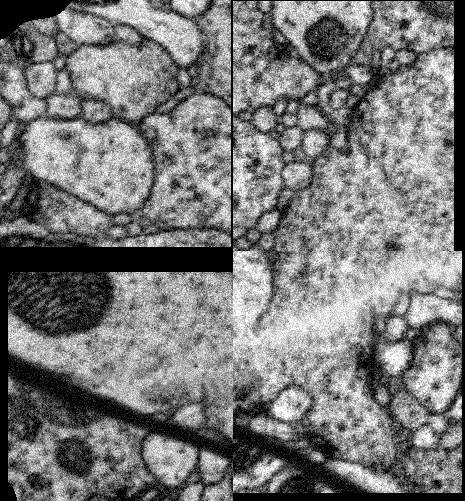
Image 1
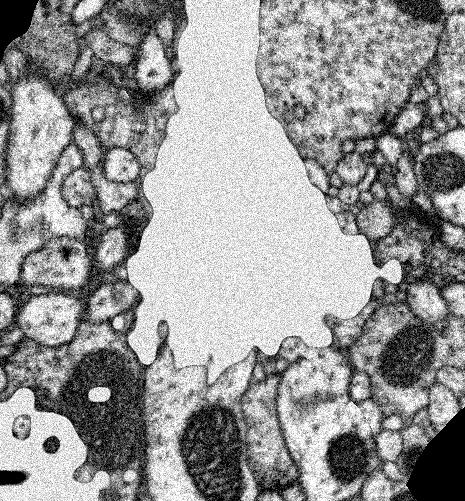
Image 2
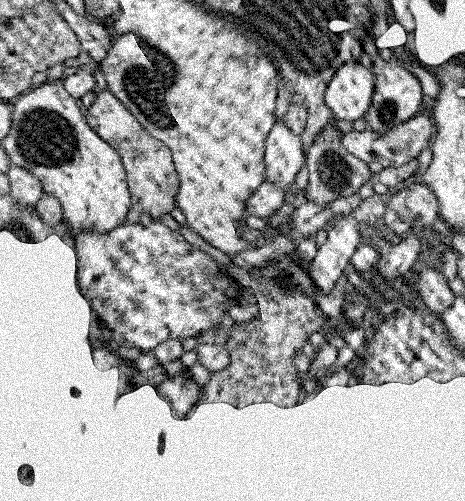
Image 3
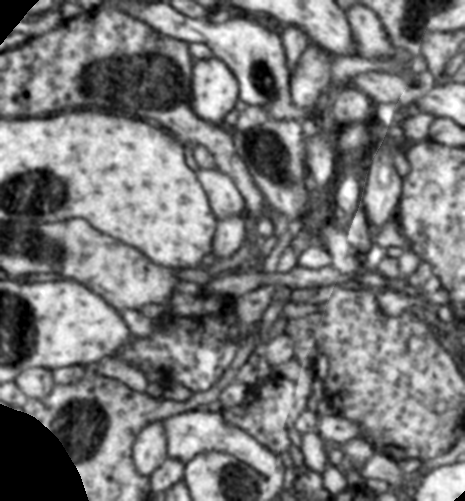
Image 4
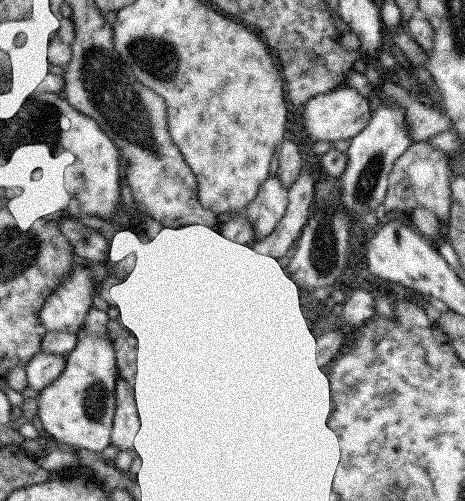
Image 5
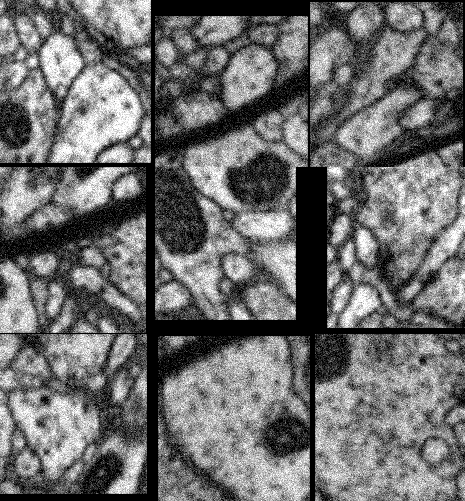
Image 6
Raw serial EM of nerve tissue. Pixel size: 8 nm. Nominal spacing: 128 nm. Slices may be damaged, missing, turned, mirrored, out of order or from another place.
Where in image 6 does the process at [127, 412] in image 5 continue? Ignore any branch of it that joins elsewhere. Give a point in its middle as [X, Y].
[60, 58]

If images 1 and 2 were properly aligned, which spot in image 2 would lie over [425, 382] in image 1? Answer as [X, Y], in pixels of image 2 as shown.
[124, 23]

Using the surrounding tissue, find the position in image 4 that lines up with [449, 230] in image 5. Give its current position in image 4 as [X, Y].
[368, 84]

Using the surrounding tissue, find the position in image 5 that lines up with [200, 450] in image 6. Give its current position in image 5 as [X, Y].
[235, 32]

